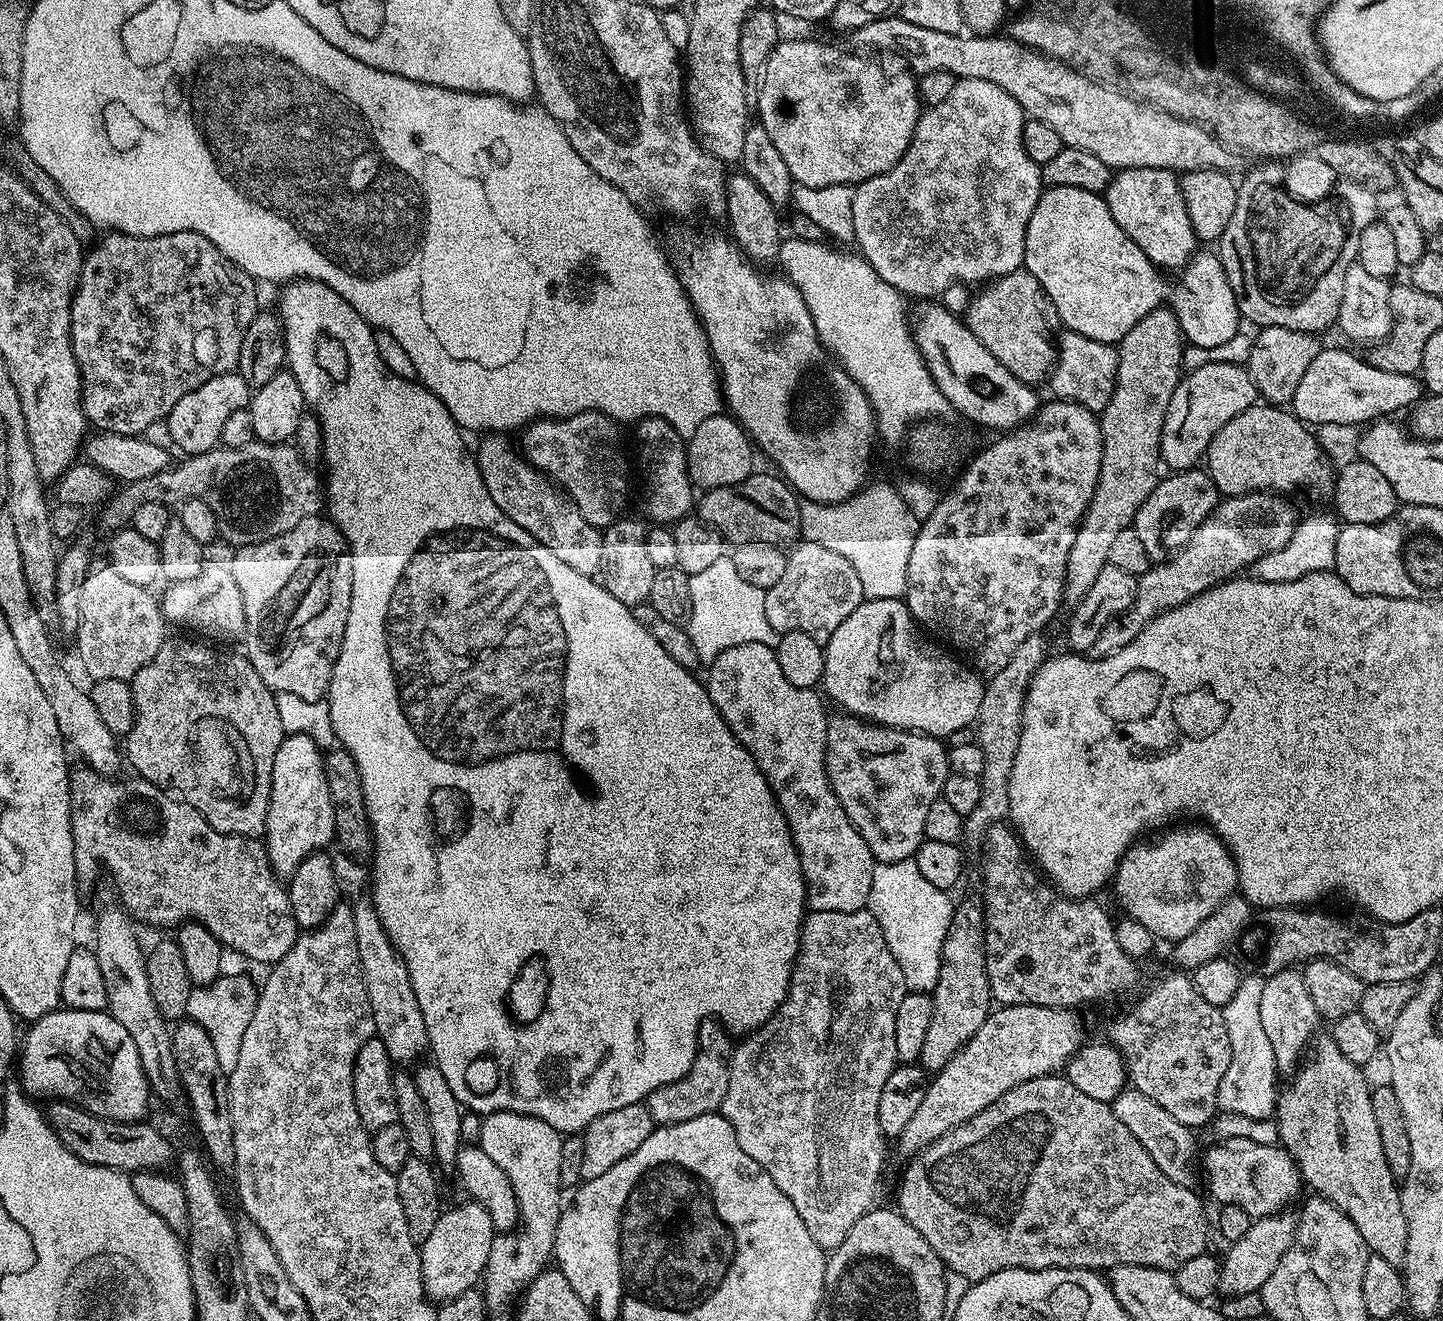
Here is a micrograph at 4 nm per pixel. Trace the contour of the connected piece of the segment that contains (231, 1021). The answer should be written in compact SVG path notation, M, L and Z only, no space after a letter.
M221 975L219 980L207 986L193 987L188 1003L187 1019L196 1021L210 1034L214 1042L214 1051L218 1054L218 1063L222 1070L230 1073L238 1066L238 1050L242 1050L242 1034L250 1026L250 1018L256 1009L257 985L252 985L248 976Z

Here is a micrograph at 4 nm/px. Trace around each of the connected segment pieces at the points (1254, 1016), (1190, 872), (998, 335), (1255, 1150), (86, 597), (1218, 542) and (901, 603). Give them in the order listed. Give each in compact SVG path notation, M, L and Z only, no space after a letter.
M1259 973L1241 977L1238 990L1230 1002L1221 1008L1223 1021L1230 1039L1230 1065L1218 1086L1217 1107L1227 1115L1248 1117L1251 1120L1267 1120L1273 1117L1278 1095L1278 1073L1270 1038L1263 1029L1259 1015L1262 986L1265 977Z
M1207 826L1196 827L1200 828L1176 828L1173 832L1161 831L1159 833L1161 836L1158 837L1157 840L1145 839L1143 842L1137 842L1126 850L1126 854L1120 860L1120 865L1116 867L1116 874L1114 877L1114 885L1116 884L1116 900L1124 907L1123 915L1129 920L1142 922L1142 926L1146 926L1146 930L1150 930L1153 937L1160 939L1161 936L1162 939L1169 940L1169 942L1175 942L1182 938L1186 938L1186 934L1190 934L1190 930L1202 926L1202 922L1206 922L1206 918L1210 918L1210 914L1214 914L1214 910L1218 910L1218 906L1223 900L1227 898L1227 896L1233 895L1238 888L1236 863L1234 862L1234 858L1229 854L1227 846L1220 841L1219 836L1217 836L1211 828Z
M1019 268L1005 276L997 276L980 293L968 301L968 308L962 313L964 325L1018 378L1023 384L1040 386L1049 379L1052 366L1056 362L1057 345L1048 337L1048 316L1044 313L1046 297L1044 288L1030 274L1027 268Z
M1233 1136L1227 1142L1220 1142L1224 1144L1216 1144L1204 1156L1204 1176L1208 1179L1208 1192L1216 1199L1217 1205L1229 1204L1230 1206L1242 1206L1242 1210L1246 1210L1246 1214L1250 1214L1253 1218L1261 1216L1272 1216L1276 1212L1285 1211L1289 1207L1288 1203L1299 1194L1300 1188L1302 1189L1302 1181L1300 1179L1300 1172L1296 1169L1296 1162L1292 1159L1292 1155L1279 1144L1259 1144L1253 1140L1247 1140L1245 1136Z
M93 559L92 565L88 568L86 582L82 582L82 606L80 607L80 621L74 633L76 639L76 652L80 655L80 664L84 667L84 672L92 680L102 678L118 678L131 682L158 654L160 647L164 645L166 639L166 621L164 619L164 609L157 593L152 588L134 586L134 582L129 582L127 578L122 578L118 570L107 559Z
M1271 490L1221 499L1184 548L1141 574L1136 581L1134 602L1120 617L1109 622L1102 634L1098 634L1098 642L1090 649L1091 659L1101 660L1104 656L1114 655L1122 650L1122 646L1134 642L1136 635L1161 612L1185 604L1192 596L1243 573L1240 571L1247 564L1248 567L1255 565L1258 558L1281 548L1298 525L1296 508L1288 500L1291 499Z
M865 598L858 610L854 610L854 614L850 614L850 618L846 618L846 622L842 622L842 626L838 626L824 644L822 688L826 696L828 691L827 699L832 699L840 707L837 709L853 718L882 724L886 728L924 732L937 738L946 738L954 734L954 730L975 725L976 715L982 706L985 681L967 663L961 662L943 647L935 648L931 639L923 640L920 635L922 629L903 599Z

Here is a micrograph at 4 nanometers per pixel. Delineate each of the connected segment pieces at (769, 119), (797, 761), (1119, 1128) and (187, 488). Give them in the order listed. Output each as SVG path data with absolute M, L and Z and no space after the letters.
M784 38L770 54L766 70L760 76L760 93L754 96L755 111L756 108L760 111L758 123L782 153L793 181L802 187L855 186L878 174L886 174L906 154L920 120L922 101L917 81L911 75L884 76L874 61L867 60L872 58L852 52L816 40Z
M742 642L738 646L730 646L726 650L722 650L722 654L718 654L718 658L714 658L714 662L707 665L706 672L708 672L706 687L710 702L714 702L718 714L722 714L722 718L726 722L726 726L730 726L734 738L738 738L740 745L752 755L758 770L762 770L762 774L766 778L766 782L770 786L770 790L774 794L774 798L778 802L786 822L790 826L790 834L792 835L794 846L798 850L804 882L808 885L807 907L813 912L865 911L868 907L868 899L870 898L870 882L874 882L874 861L870 854L870 846L866 846L866 838L862 838L862 834L858 834L854 822L850 822L850 818L846 818L846 810L842 810L842 802L838 802L838 794L834 794L834 790L828 781L828 775L826 774L826 738L828 737L828 721L830 716L829 713L824 713L825 701L822 699L821 693L816 688L793 686L782 675L782 666L778 666L775 647L770 644L763 644L762 642Z
M1060 1074L1034 1078L1030 1082L1022 1082L1018 1086L1014 1086L1014 1090L1006 1090L1006 1094L1002 1094L1002 1098L998 1098L998 1102L990 1102L990 1106L986 1106L986 1110L982 1110L982 1114L974 1114L974 1118L970 1118L966 1122L962 1122L962 1126L950 1130L942 1138L938 1138L930 1146L922 1149L917 1156L911 1157L910 1162L905 1164L908 1165L905 1166L904 1173L900 1176L900 1189L896 1192L897 1205L895 1204L895 1207L900 1215L906 1218L906 1222L910 1222L910 1226L914 1226L914 1230L918 1230L918 1234L922 1234L922 1238L926 1238L926 1242L930 1242L934 1254L938 1254L938 1258L942 1261L947 1271L956 1271L971 1282L982 1278L990 1278L990 1274L998 1274L998 1270L1006 1270L1007 1268L1029 1268L1035 1272L1043 1268L1111 1270L1116 1264L1129 1264L1130 1266L1161 1268L1167 1272L1172 1272L1180 1268L1182 1262L1186 1262L1195 1256L1203 1257L1205 1255L1204 1247L1208 1244L1208 1228L1210 1232L1210 1216L1204 1213L1204 1204L1191 1192L1193 1189L1187 1184L1179 1184L1170 1178L1166 1178L1166 1174L1162 1174L1162 1170L1158 1170L1158 1166L1154 1166L1154 1158L1150 1158L1150 1154L1146 1154L1146 1150L1142 1150L1142 1142L1138 1142L1138 1138L1134 1138L1134 1134L1130 1134L1130 1130L1126 1130L1125 1124L1118 1122L1118 1117L1115 1116L1111 1103L1098 1098L1089 1098L1086 1094L1082 1094L1082 1090L1075 1088L1067 1078Z
M291 443L261 444L226 448L217 446L197 456L184 458L181 464L169 463L150 478L125 483L100 516L100 532L104 538L121 532L132 522L134 510L146 502L162 502L179 506L186 500L201 500L214 510L219 539L231 546L261 544L263 540L294 530L298 522L317 515L322 508L322 480L316 477L311 463Z

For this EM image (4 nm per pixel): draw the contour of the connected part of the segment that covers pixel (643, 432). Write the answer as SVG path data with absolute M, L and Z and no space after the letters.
M645 418L635 425L640 443L640 468L644 471L644 512L656 526L671 526L684 519L694 508L693 482L688 474L686 444L665 420Z

